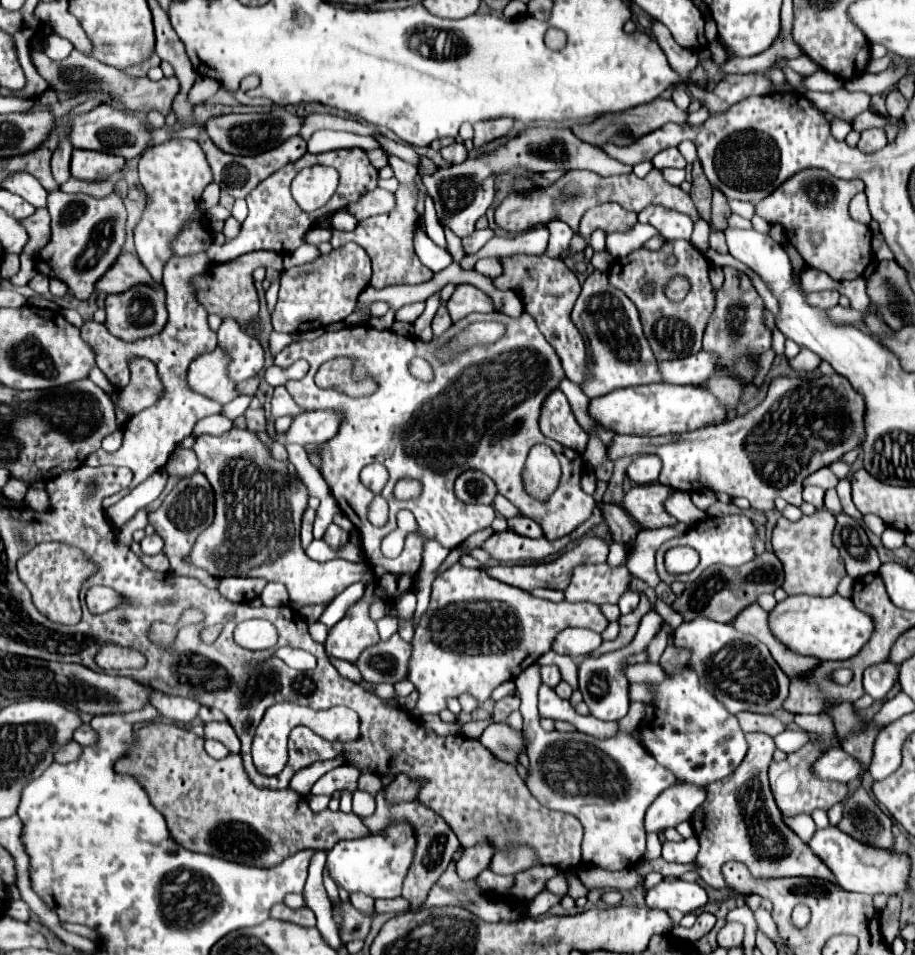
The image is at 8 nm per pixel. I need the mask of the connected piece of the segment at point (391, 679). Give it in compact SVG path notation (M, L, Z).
M394 633L390 641L380 641L378 645L366 649L358 659L358 669L364 681L396 685L408 679L410 653L412 645Z

